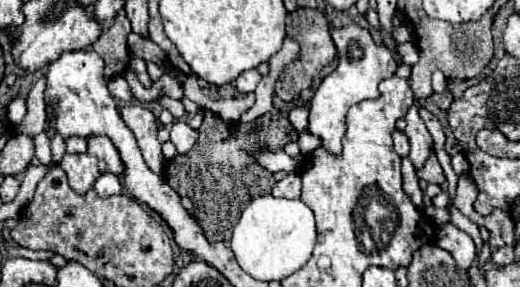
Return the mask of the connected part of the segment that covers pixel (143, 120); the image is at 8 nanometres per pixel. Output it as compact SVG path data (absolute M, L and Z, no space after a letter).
M142 104L124 106L120 110L120 114L122 114L122 120L126 122L126 126L134 132L134 138L138 140L138 146L142 150L142 156L144 156L148 168L156 174L162 174L164 156L162 156L162 144L158 140L158 126L156 126L154 114Z

